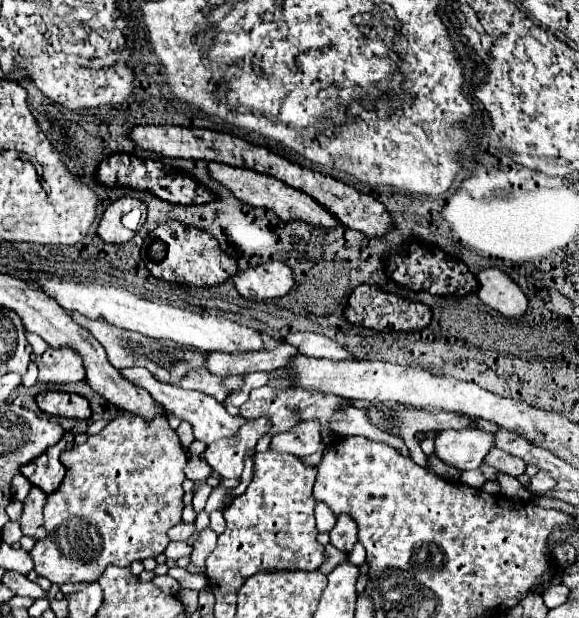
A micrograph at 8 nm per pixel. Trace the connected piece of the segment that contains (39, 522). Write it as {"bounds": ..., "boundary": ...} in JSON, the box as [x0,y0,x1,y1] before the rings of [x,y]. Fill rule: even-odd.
{"bounds":[19,486,45,540],"boundary":[[[33,486],[23,502],[23,514],[19,518],[19,524],[21,524],[21,530],[25,536],[31,536],[35,540],[43,538],[43,534],[45,534],[43,506],[45,506],[45,492],[41,488]]]}

